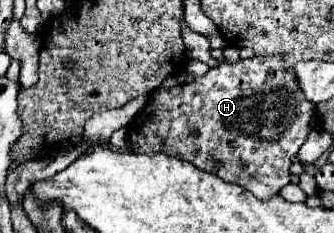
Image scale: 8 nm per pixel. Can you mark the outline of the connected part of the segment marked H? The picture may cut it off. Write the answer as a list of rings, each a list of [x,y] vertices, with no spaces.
[[[253,57],[237,63],[221,63],[193,83],[153,91],[147,105],[127,125],[127,145],[133,153],[165,153],[169,157],[185,159],[227,183],[247,187],[259,199],[267,199],[277,195],[291,181],[291,159],[297,155],[315,125],[315,105],[303,99],[303,91],[295,85],[293,69],[285,71],[283,67],[283,57]]]

